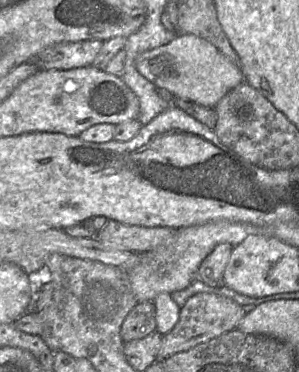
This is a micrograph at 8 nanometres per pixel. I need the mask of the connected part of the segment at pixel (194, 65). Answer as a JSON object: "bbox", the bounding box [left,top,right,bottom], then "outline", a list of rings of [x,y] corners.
{"bbox":[135,34,244,108],"outline":[[[178,34],[167,44],[140,53],[135,66],[157,88],[168,90],[174,97],[211,108],[244,81],[240,64],[232,62],[209,41],[192,34]]]}

